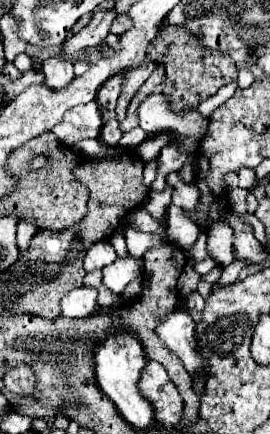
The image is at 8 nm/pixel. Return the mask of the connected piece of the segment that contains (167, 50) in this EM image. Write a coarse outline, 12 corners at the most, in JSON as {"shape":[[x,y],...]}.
{"shape":[[165,26],[149,46],[165,66],[173,110],[237,80],[229,54]]}

